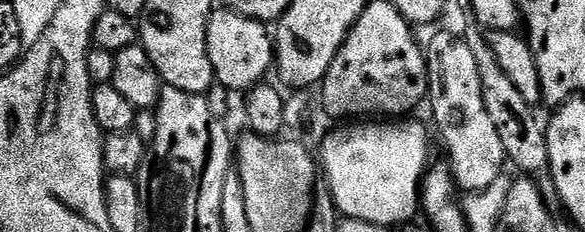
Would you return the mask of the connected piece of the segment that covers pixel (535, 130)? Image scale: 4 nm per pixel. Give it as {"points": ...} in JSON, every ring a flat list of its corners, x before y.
{"points":[[472,25,466,31,463,31,465,44,471,49,471,53,475,53,475,62,479,65,479,85,483,85,483,105,487,105,487,113,491,116,491,122,495,124,495,129,499,129,499,141,503,141,503,149,505,150,505,158,510,164,513,163,518,167,522,176,533,179,537,183,537,187,543,193,545,204,549,210,557,213,562,210,561,199,557,195,555,189,555,181,553,175,549,171,549,154,547,153,547,137,545,136,546,124,537,120,534,104,523,101,523,93,519,93,519,89,515,89,515,84,507,77,507,73,503,73,499,63,495,61,495,53,491,53,491,47,486,35,480,26]]}

